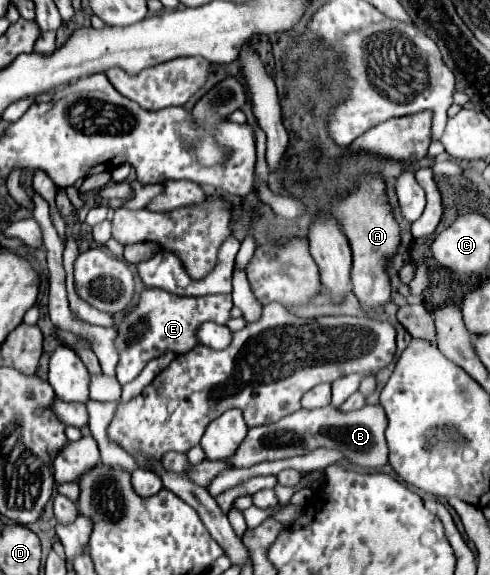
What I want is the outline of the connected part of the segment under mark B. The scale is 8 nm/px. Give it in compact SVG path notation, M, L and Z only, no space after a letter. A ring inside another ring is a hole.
M367 404L353 412L343 412L333 406L325 406L317 410L301 408L295 414L281 418L277 424L251 428L243 444L229 458L229 464L245 468L265 460L303 456L313 452L315 448L329 448L329 450L339 450L345 456L345 460L349 460L355 466L381 468L387 464L387 456L389 456L389 448L385 442L385 428L387 428L387 416L381 406Z

